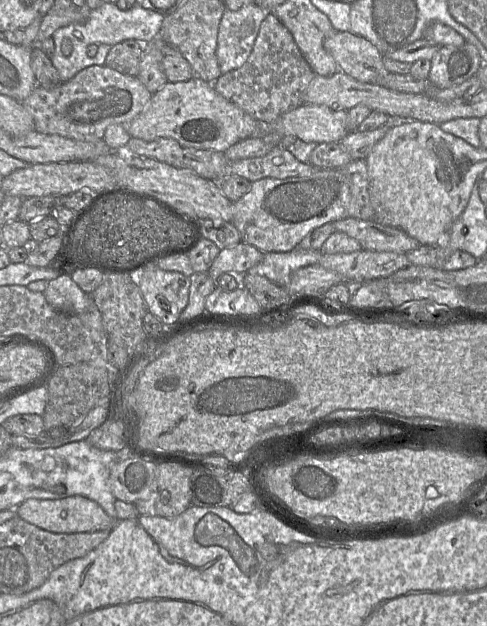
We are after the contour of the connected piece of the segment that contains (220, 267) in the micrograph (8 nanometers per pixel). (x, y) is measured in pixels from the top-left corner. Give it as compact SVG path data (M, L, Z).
M239 242L233 247L220 250L207 273L217 286L217 280L222 274L229 272L241 277L257 265L263 256L264 253L254 246Z

